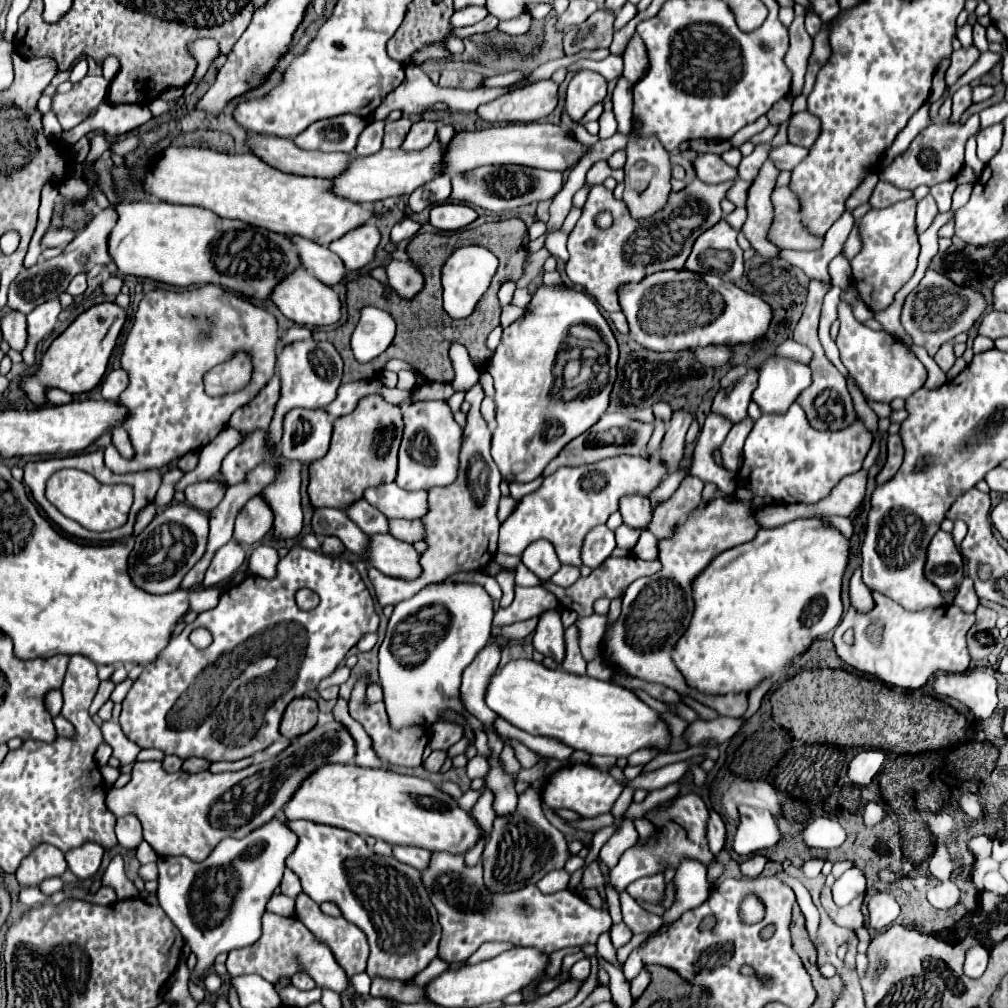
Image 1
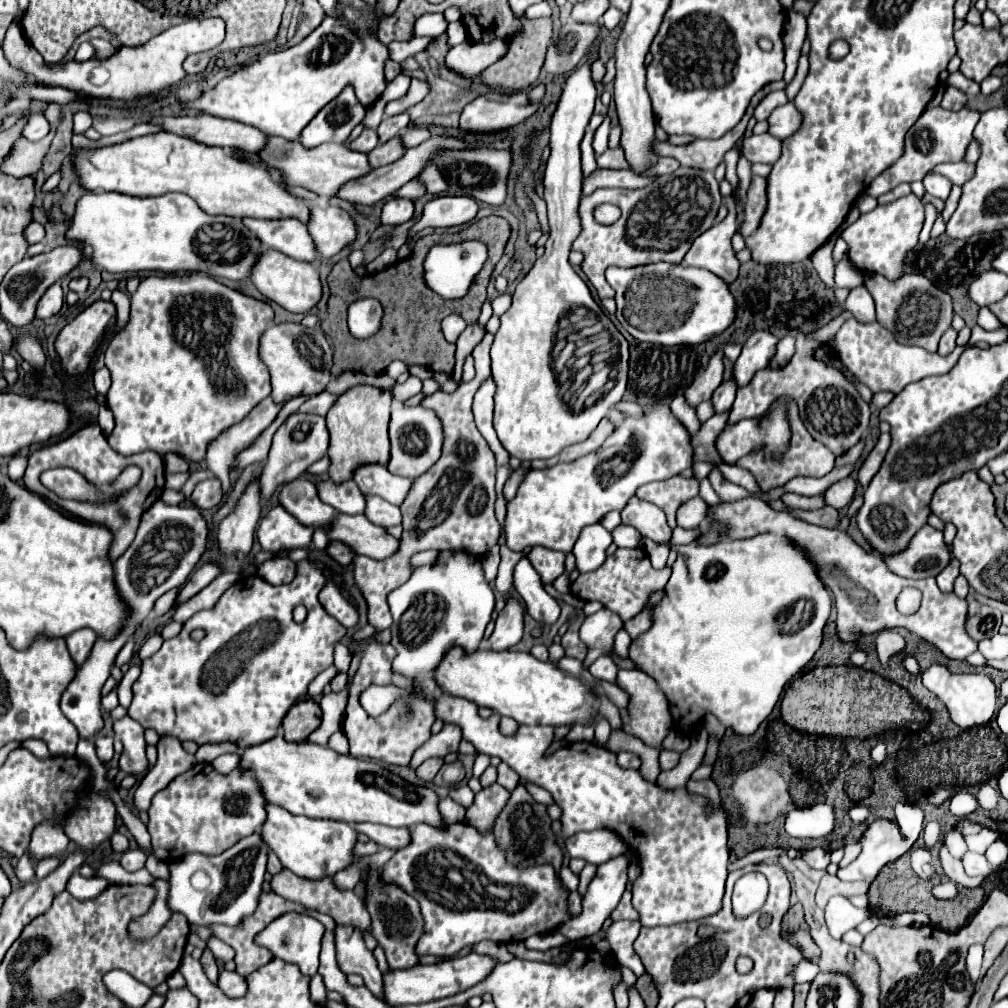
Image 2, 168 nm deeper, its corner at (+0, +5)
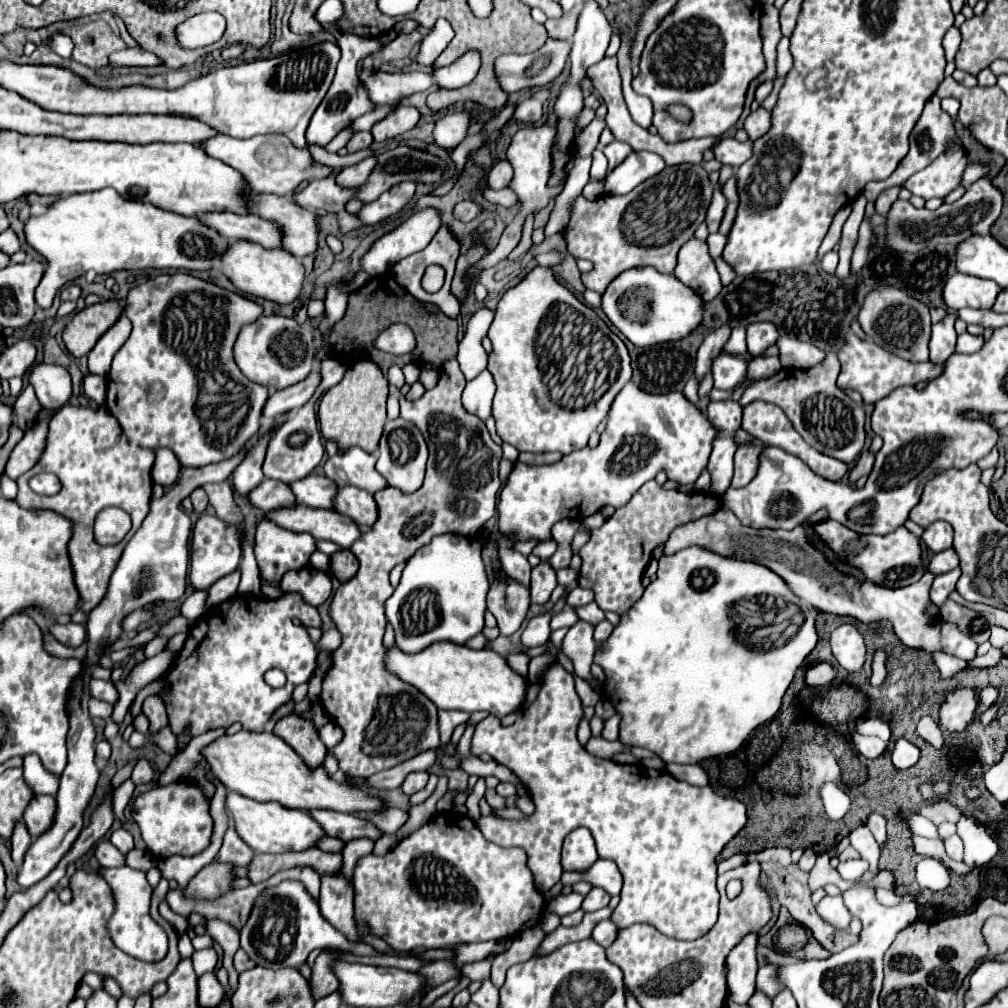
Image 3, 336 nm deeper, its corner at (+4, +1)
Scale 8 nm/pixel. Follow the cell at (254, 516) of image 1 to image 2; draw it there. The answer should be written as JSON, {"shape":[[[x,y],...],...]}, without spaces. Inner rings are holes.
{"shape":[[[300,412],[290,414],[272,438],[272,446],[270,446],[270,452],[268,452],[268,462],[266,462],[264,472],[260,476],[260,486],[262,486],[264,500],[270,498],[274,494],[274,490],[278,486],[282,486],[284,482],[292,482],[298,476],[302,476],[306,472],[306,468],[310,464],[314,464],[316,460],[320,460],[322,456],[326,456],[326,452],[328,452],[326,420],[322,416],[314,416],[314,414],[300,414]]]}

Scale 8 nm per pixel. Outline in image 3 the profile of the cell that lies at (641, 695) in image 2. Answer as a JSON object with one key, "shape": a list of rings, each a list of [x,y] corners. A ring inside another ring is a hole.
{"shape":[[[615,714],[610,720],[607,720],[602,736],[608,738],[608,740],[618,740],[618,736],[620,736],[620,720],[622,720],[620,714]]]}

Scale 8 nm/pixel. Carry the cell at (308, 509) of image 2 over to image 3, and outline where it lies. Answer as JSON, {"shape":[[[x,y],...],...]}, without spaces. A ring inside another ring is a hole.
{"shape":[[[264,480],[260,486],[256,486],[248,500],[262,508],[266,514],[270,514],[272,510],[282,510],[282,508],[294,508],[298,506],[296,496],[292,496],[292,490],[288,488],[288,484],[278,482],[278,480]]]}

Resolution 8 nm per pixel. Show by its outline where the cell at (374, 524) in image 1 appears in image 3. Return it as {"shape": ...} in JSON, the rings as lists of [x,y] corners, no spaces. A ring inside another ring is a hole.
{"shape":[[[310,474],[310,476],[290,484],[290,488],[296,494],[300,504],[312,506],[312,508],[334,510],[332,500],[336,498],[338,484],[328,480],[328,476],[324,476],[324,474]]]}

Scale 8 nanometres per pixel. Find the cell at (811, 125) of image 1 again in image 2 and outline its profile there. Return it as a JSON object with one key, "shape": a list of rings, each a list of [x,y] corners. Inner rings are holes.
{"shape":[[[788,102],[788,104],[774,108],[766,122],[768,122],[768,134],[772,134],[776,138],[792,136],[792,132],[796,128],[800,128],[800,112],[796,112],[794,104]]]}

